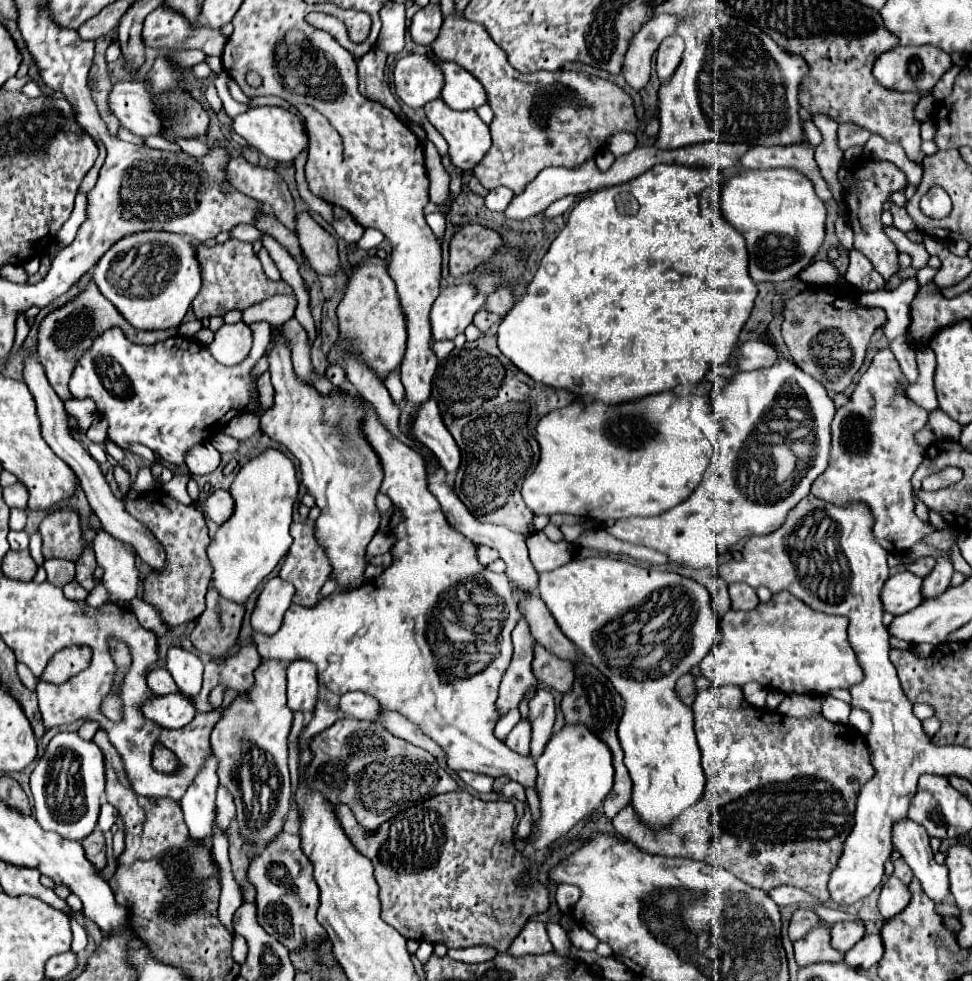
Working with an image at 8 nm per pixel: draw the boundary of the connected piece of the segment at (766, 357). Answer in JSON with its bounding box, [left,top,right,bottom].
[740,341,778,371]

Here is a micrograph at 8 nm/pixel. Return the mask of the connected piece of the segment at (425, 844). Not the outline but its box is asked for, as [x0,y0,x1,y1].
[334,791,548,953]

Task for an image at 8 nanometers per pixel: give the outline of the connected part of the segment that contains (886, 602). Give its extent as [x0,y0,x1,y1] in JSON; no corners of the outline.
[880,571,922,617]

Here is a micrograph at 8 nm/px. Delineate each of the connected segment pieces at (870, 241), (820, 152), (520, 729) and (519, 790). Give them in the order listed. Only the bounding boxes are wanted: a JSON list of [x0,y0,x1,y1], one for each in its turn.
[[846,163,906,281],[814,115,844,201],[504,721,530,755],[502,781,526,803]]

